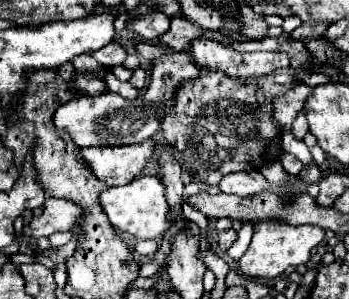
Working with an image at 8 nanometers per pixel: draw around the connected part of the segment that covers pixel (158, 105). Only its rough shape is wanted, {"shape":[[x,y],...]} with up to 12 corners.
{"shape":[[188,53],[152,63],[146,93],[76,97],[54,123],[78,147],[140,143],[200,77]]}

